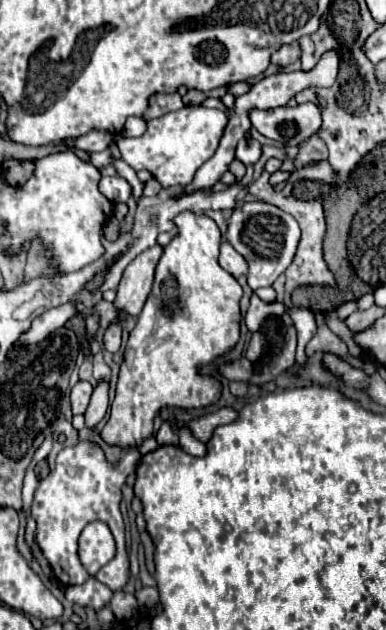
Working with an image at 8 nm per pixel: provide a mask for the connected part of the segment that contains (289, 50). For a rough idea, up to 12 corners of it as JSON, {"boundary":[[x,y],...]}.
{"boundary":[[299,42],[285,44],[271,56],[277,66],[289,66],[301,58]]}

